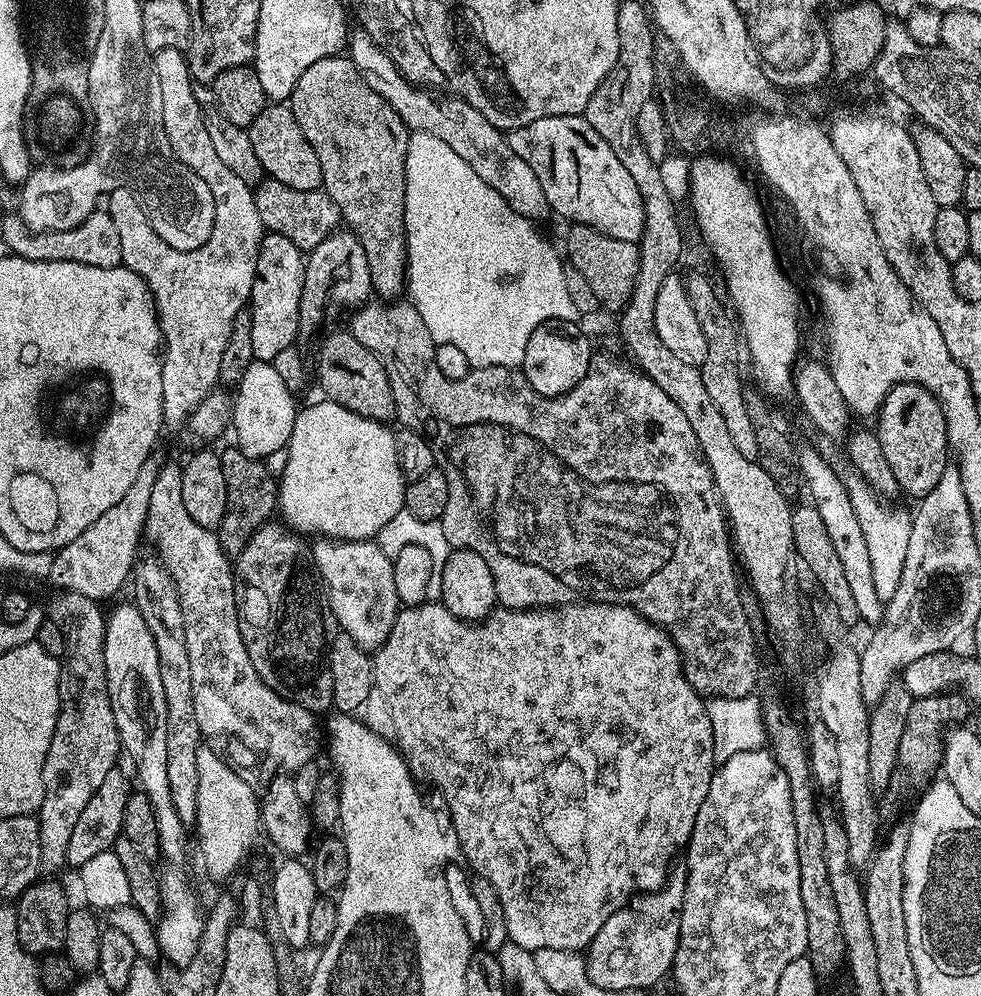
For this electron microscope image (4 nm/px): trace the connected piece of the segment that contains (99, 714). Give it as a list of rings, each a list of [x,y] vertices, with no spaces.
[[[57,591],[57,596],[46,604],[46,616],[49,621],[57,624],[58,629],[67,640],[67,653],[63,657],[62,667],[58,672],[58,705],[60,713],[56,719],[54,738],[50,742],[50,750],[46,754],[44,763],[44,800],[38,809],[40,821],[40,845],[42,858],[40,859],[43,871],[56,874],[68,863],[70,837],[74,825],[86,807],[86,802],[102,786],[106,774],[110,774],[117,767],[116,759],[122,756],[118,726],[114,722],[114,710],[110,706],[108,693],[108,679],[106,678],[106,662],[104,661],[104,626],[106,612],[97,601],[86,598],[86,594],[77,592]]]

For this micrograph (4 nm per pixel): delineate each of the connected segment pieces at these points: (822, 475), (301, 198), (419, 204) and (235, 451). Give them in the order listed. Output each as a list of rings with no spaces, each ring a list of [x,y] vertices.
[[[816,452],[799,453],[798,471],[806,481],[806,492],[813,496],[814,505],[818,514],[822,514],[823,524],[826,525],[830,541],[834,544],[835,553],[842,562],[843,575],[851,593],[854,594],[855,605],[858,606],[858,614],[861,621],[879,621],[884,614],[885,601],[878,598],[874,590],[874,576],[870,566],[870,552],[866,550],[866,538],[858,526],[858,516],[854,514],[854,506],[850,506],[847,487],[820,461]]]
[[[265,178],[255,185],[254,195],[258,218],[262,218],[265,229],[282,234],[282,238],[290,238],[290,242],[294,242],[294,246],[298,246],[305,254],[316,248],[322,238],[341,227],[340,207],[323,190],[290,190],[290,186],[282,186],[282,182]]]
[[[412,132],[408,138],[406,146],[406,214],[404,215],[404,229],[406,230],[406,246],[408,247],[408,279],[406,281],[407,299],[416,307],[418,314],[422,314],[422,322],[426,322],[426,330],[434,337],[437,345],[449,344],[458,346],[462,354],[466,354],[468,364],[472,368],[485,368],[486,366],[506,366],[514,368],[524,363],[526,354],[526,342],[530,342],[530,334],[538,330],[540,324],[546,324],[549,320],[571,320],[573,322],[581,319],[581,314],[577,307],[574,306],[573,299],[570,298],[570,291],[567,290],[567,274],[565,272],[566,264],[556,253],[556,248],[547,240],[546,237],[540,236],[540,232],[533,221],[523,217],[522,214],[515,213],[511,206],[507,204],[442,138],[434,134],[425,132]]]
[[[231,447],[219,453],[222,478],[226,478],[228,509],[215,533],[225,554],[235,558],[246,550],[250,538],[260,529],[260,525],[273,519],[278,508],[278,480],[270,474],[270,470],[266,470],[263,460],[251,460],[239,447]]]

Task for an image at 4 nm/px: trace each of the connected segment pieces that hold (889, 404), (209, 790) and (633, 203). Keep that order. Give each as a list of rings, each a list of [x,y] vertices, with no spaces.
[[[917,384],[894,386],[880,403],[874,423],[878,442],[882,442],[882,454],[886,454],[890,470],[894,470],[901,493],[909,492],[913,498],[930,494],[930,490],[938,486],[942,470],[950,466],[946,418],[934,394]]]
[[[201,746],[198,750],[198,814],[194,831],[200,839],[200,856],[204,859],[204,868],[216,880],[232,876],[240,868],[240,863],[248,856],[248,851],[256,844],[256,835],[262,832],[260,818],[261,801],[256,800],[256,792],[215,752],[215,747]]]
[[[583,115],[538,118],[538,122],[530,122],[530,126],[511,129],[506,137],[511,150],[537,174],[546,194],[546,202],[556,216],[558,214],[572,224],[585,224],[622,242],[639,241],[644,229],[644,207],[638,186],[634,186],[634,178],[630,178],[622,162],[614,158],[610,142],[605,142],[602,134],[598,134],[598,130],[594,130],[594,126],[590,126]]]

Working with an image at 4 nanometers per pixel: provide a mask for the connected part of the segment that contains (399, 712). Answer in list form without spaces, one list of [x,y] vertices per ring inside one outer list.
[[[425,602],[415,606],[404,606],[401,607],[399,614],[396,615],[392,632],[386,638],[384,645],[375,649],[372,661],[374,687],[386,696],[387,705],[390,706],[390,711],[394,716],[394,727],[397,731],[394,737],[395,743],[401,753],[407,757],[409,767],[413,773],[418,776],[424,774],[442,790],[446,800],[444,802],[446,810],[452,820],[455,832],[458,834],[463,859],[468,860],[476,876],[486,878],[494,886],[494,890],[497,891],[504,912],[507,939],[531,952],[540,948],[566,950],[567,952],[580,952],[587,949],[588,943],[594,938],[594,934],[598,934],[598,930],[602,930],[602,926],[606,926],[606,922],[612,919],[615,912],[625,907],[633,896],[642,892],[657,892],[659,888],[664,887],[664,882],[668,879],[670,865],[673,863],[673,861],[671,862],[672,855],[679,848],[681,851],[687,845],[689,838],[692,837],[694,818],[698,818],[698,810],[702,810],[702,802],[706,802],[706,790],[710,790],[710,782],[713,776],[716,775],[718,767],[718,761],[714,754],[714,730],[710,730],[710,714],[708,713],[705,697],[699,696],[694,690],[694,686],[690,686],[688,677],[684,675],[684,661],[680,655],[680,649],[676,647],[672,637],[659,624],[654,624],[651,620],[647,620],[636,609],[628,607],[627,604],[615,602],[603,602],[604,604],[588,603],[592,602],[567,602],[559,606],[525,608],[523,610],[500,606],[483,622],[460,620],[439,602]]]

